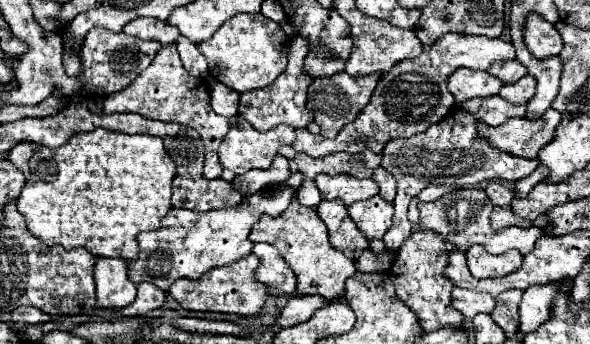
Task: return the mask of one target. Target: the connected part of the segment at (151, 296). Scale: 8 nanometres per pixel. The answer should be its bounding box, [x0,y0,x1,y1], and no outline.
[120,283,166,317]

